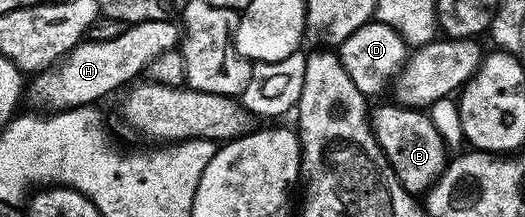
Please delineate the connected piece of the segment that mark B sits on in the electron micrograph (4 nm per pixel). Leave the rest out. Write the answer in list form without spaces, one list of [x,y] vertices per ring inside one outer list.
[[[390,104],[373,109],[372,131],[377,136],[378,145],[384,150],[396,178],[400,178],[404,190],[411,194],[425,194],[446,169],[446,144],[442,141],[437,126],[425,116],[425,111]]]

